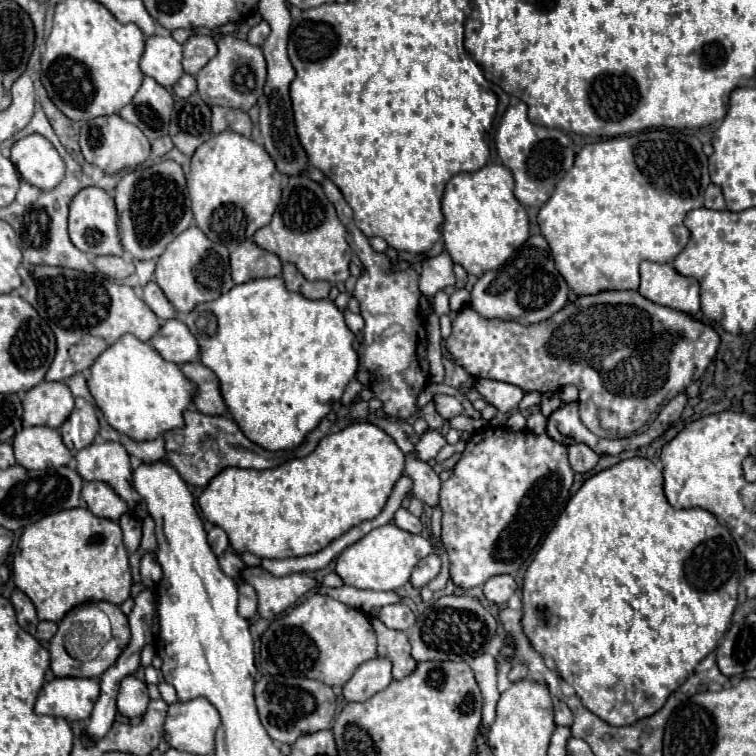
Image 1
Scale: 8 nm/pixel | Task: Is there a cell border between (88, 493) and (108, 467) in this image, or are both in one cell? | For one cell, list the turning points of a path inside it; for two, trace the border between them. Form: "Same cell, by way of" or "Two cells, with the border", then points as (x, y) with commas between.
Two cells, with the border (84, 481), (99, 481), (109, 484), (125, 500), (130, 511)

